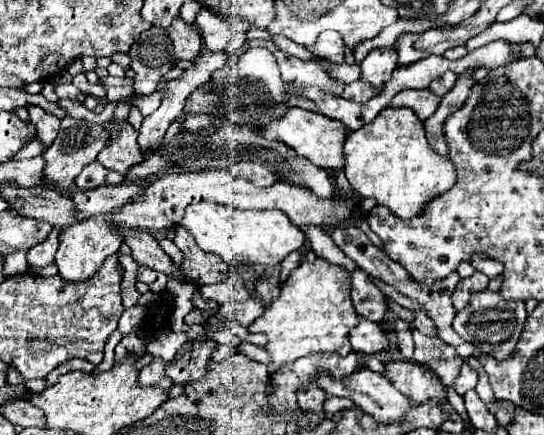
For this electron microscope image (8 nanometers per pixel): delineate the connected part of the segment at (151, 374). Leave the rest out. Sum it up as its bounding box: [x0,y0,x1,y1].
[138,357,174,389]

